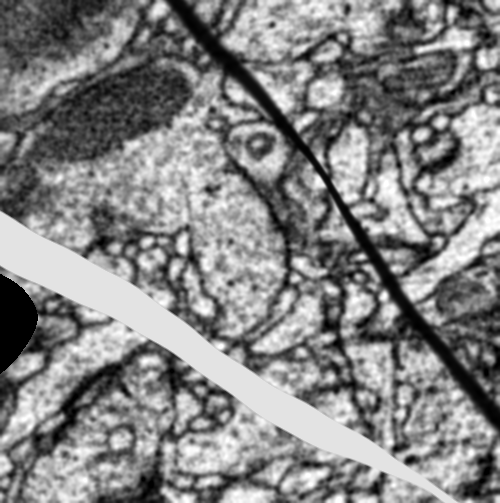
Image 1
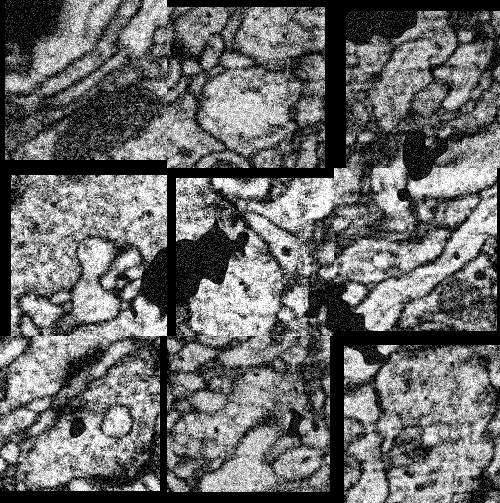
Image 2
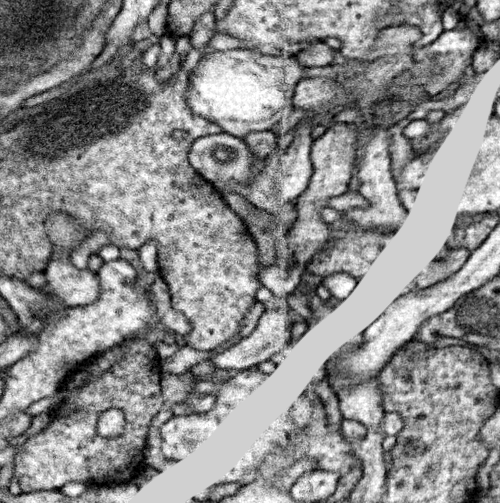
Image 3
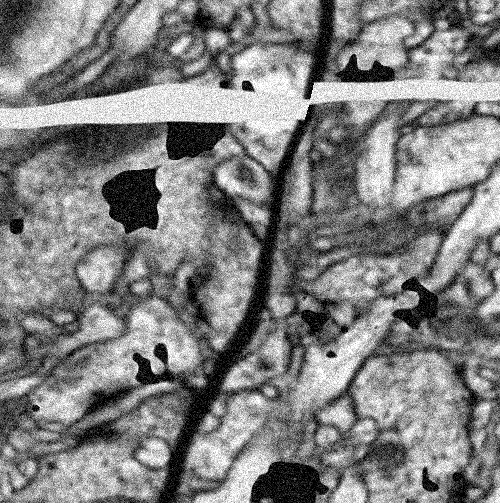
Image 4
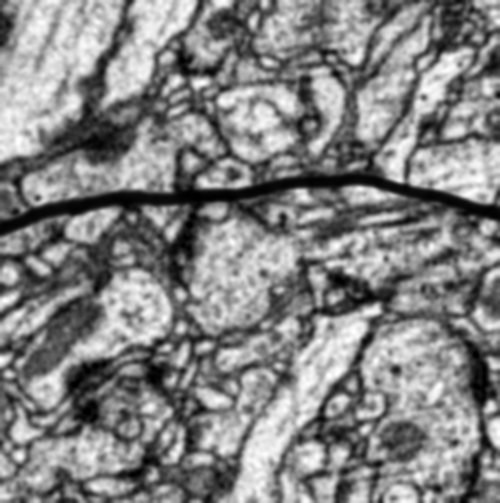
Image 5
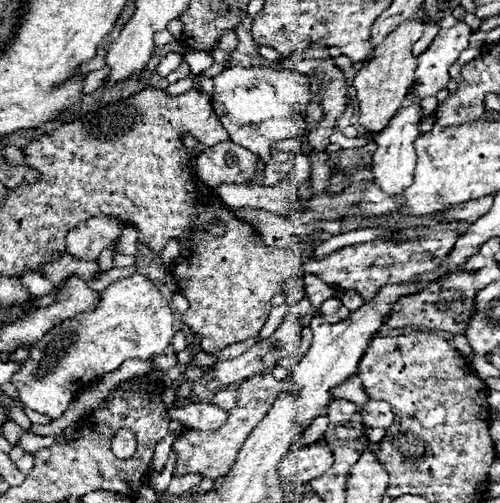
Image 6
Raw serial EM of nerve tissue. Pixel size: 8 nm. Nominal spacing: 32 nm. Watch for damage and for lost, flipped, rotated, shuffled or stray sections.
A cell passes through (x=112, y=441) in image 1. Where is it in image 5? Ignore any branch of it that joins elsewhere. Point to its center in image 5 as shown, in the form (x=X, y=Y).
(x=131, y=427)

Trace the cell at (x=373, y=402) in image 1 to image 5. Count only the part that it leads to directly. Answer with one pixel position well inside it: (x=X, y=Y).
(x=339, y=403)

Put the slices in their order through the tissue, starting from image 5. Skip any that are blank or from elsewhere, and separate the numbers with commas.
5, 6, 4, 2, 3, 1

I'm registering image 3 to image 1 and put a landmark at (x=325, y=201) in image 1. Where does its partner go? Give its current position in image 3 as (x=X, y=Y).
(x=294, y=208)

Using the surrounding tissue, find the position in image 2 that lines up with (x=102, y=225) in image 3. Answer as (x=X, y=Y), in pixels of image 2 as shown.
(x=131, y=247)

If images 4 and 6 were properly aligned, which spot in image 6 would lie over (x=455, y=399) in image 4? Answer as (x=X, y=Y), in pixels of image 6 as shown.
(x=470, y=391)

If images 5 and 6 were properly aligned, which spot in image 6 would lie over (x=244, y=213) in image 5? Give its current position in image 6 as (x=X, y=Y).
(x=243, y=229)

